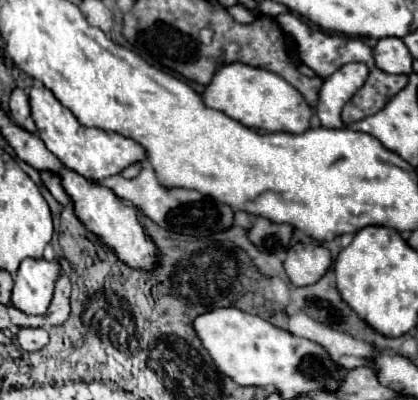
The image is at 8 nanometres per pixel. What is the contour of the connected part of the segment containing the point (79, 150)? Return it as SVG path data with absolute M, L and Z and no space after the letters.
M33 86L29 90L29 106L31 118L37 124L37 136L45 142L47 150L53 152L65 168L85 176L87 180L105 180L123 172L127 166L145 160L145 152L141 150L141 146L137 146L137 142L115 132L105 132L101 128L85 128L83 124L79 124L77 118L45 86Z

